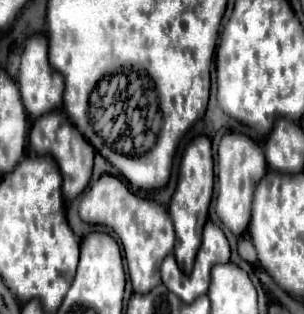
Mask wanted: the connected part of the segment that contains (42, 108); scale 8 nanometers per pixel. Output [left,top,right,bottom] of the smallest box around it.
[18,34,64,120]

